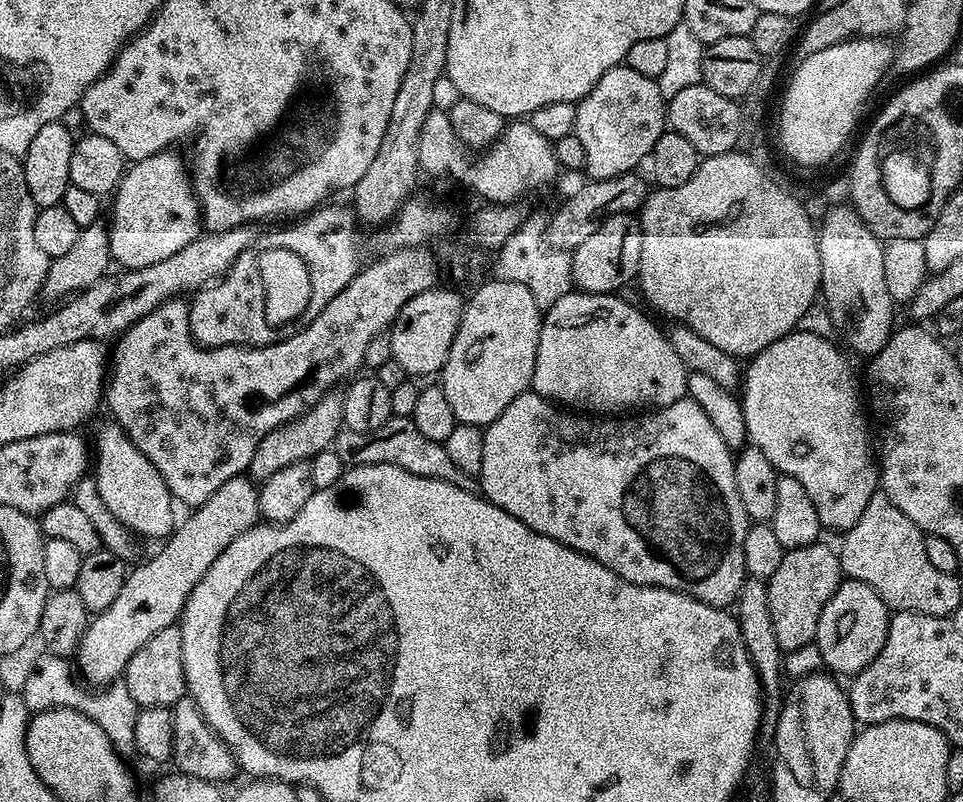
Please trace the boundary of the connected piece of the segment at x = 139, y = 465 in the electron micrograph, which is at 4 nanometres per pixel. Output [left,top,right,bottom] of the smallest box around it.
[94,422,178,538]

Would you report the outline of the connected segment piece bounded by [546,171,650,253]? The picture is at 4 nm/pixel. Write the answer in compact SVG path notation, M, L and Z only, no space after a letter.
M635 171L624 172L621 176L614 178L602 178L601 180L589 179L588 184L584 184L569 200L564 200L556 208L556 213L551 214L547 221L547 241L550 247L560 251L571 253L573 248L582 246L594 230L608 216L617 216L619 212L635 213L644 205L650 191L650 184Z

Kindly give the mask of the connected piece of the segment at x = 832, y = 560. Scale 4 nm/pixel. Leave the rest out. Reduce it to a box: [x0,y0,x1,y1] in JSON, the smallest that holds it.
[767,542,842,654]

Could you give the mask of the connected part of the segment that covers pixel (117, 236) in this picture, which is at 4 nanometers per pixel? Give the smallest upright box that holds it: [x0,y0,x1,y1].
[107,151,202,269]

